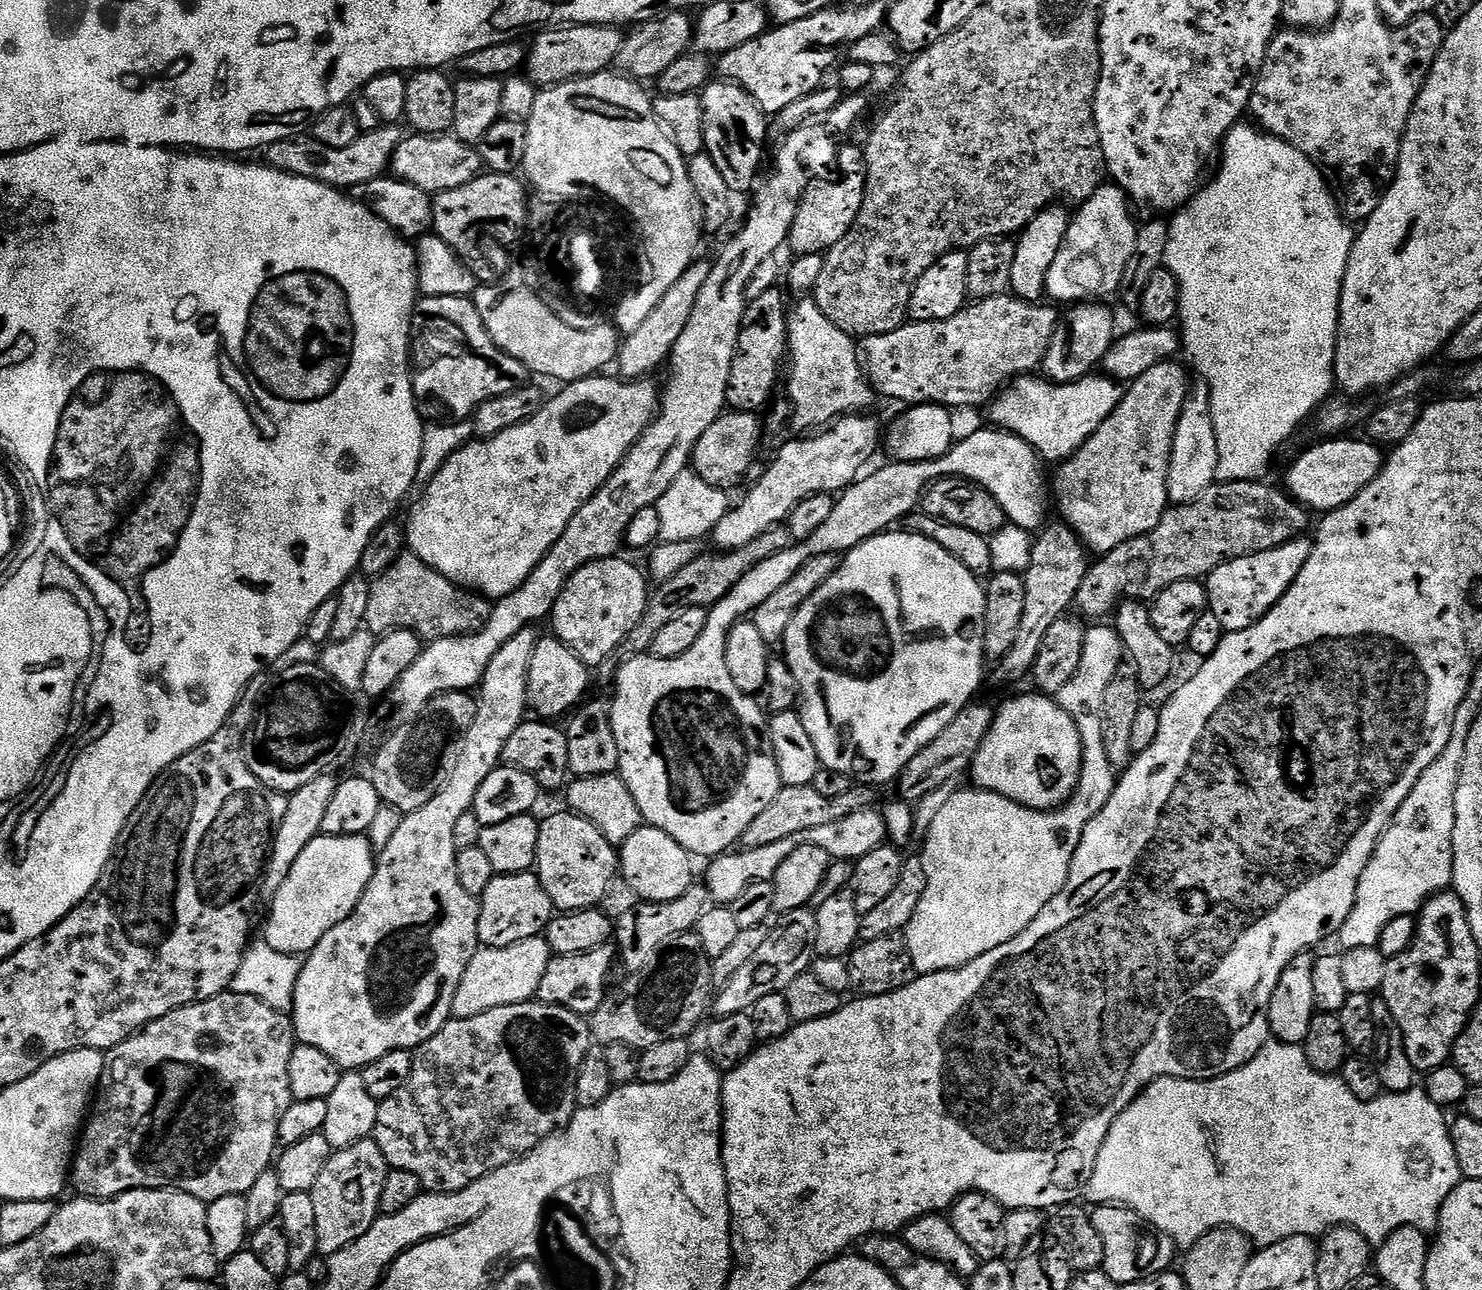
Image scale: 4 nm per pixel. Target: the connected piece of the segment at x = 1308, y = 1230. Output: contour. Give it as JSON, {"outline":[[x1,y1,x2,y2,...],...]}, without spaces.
{"outline":[[1272,1038,1254,1054,1254,1058,1250,1058,1250,1062,1246,1062,1246,1066,1230,1074,1222,1074,1213,1080,1179,1080,1167,1076,1149,1084,1139,1096,1132,1099,1126,1110,1122,1110,1122,1114,1118,1114,1118,1118,1114,1118,1110,1134,1106,1134,1102,1150,1098,1150,1098,1162,1088,1178,1086,1193,1093,1200,1093,1205,1114,1204,1131,1208,1155,1231,1170,1237,1180,1250,1191,1248,1198,1238,1213,1232,1215,1228,1238,1230,1257,1249,1269,1248,1295,1236,1316,1238,1329,1228,1341,1226,1358,1230,1372,1245,1379,1246,1399,1227,1435,1229,1440,1222,1441,1204,1460,1185,1462,1177,1458,1158,1454,1154,1450,1120,1444,1116,1447,1116,1445,1109,1434,1106,1420,1086,1414,1086,1408,1092,1381,1094,1376,1100,1354,1098,1339,1075,1314,1070,1301,1045,1284,1044]]}

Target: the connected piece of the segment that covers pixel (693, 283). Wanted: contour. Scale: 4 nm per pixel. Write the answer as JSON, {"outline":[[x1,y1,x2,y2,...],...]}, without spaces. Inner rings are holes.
{"outline":[[703,258,697,259,688,267,686,274,682,274,682,278,678,278,678,282,674,282,670,290,666,290,662,302,658,302,658,306,650,310,650,314,638,325,638,330,621,339,620,350,614,364,615,367,620,367,619,375,623,379,636,382,641,378,651,377,653,375,651,372,655,368,663,369,667,365,668,357,674,350,674,342,678,342,682,330,686,330,686,322,690,322,690,314,694,314,698,290,702,290,706,278,710,278,711,269,711,263,707,259,705,261]]}

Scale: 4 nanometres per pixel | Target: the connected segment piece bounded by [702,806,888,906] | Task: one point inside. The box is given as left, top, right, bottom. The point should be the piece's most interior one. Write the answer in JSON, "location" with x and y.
{"location":[853,837]}

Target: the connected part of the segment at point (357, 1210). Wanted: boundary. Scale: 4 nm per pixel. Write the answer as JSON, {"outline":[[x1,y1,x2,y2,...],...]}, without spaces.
{"outline":[[375,1139,359,1140,354,1142,354,1146,333,1151,311,1191,318,1229,316,1250,321,1257,338,1254,338,1250,358,1242,358,1238,374,1226,380,1216,382,1185,389,1171,386,1158,382,1150,378,1150]]}

